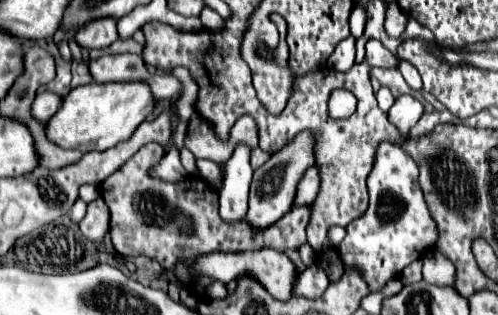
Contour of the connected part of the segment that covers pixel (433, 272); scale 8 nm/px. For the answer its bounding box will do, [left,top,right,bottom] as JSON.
[422,251,454,285]

